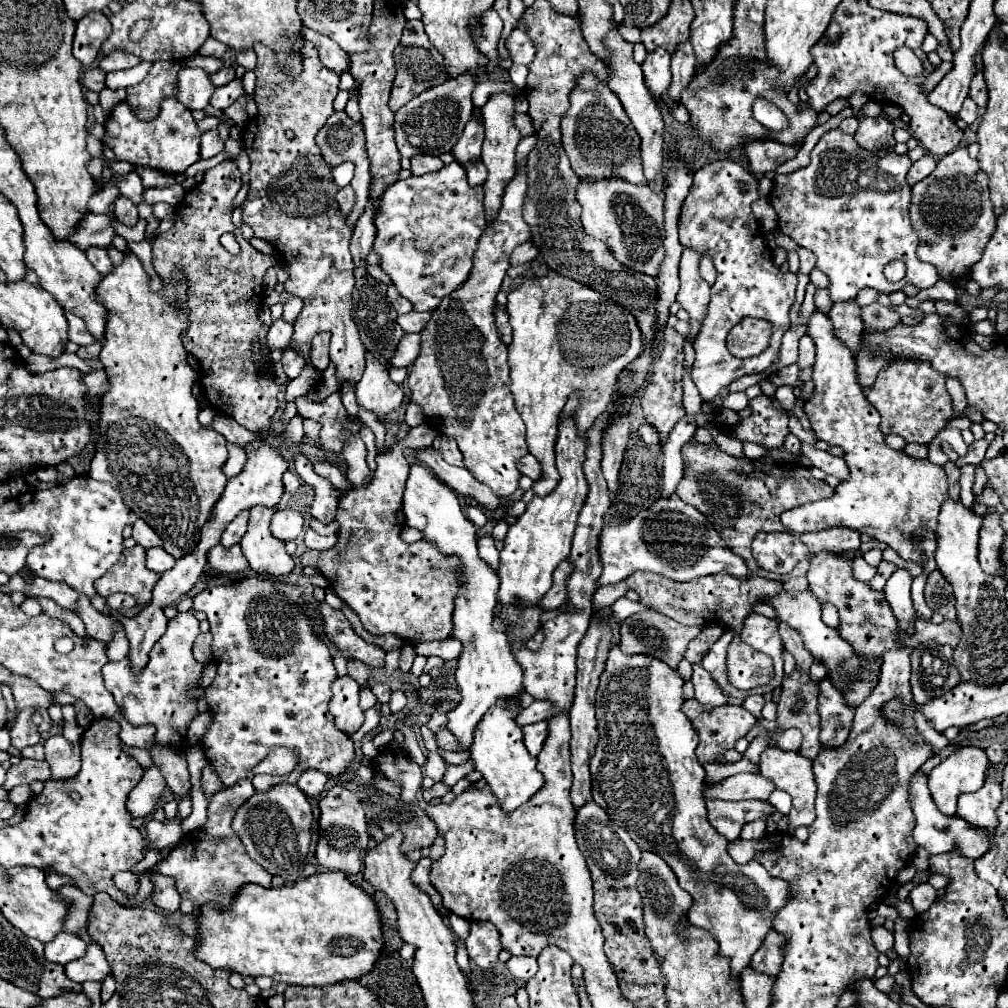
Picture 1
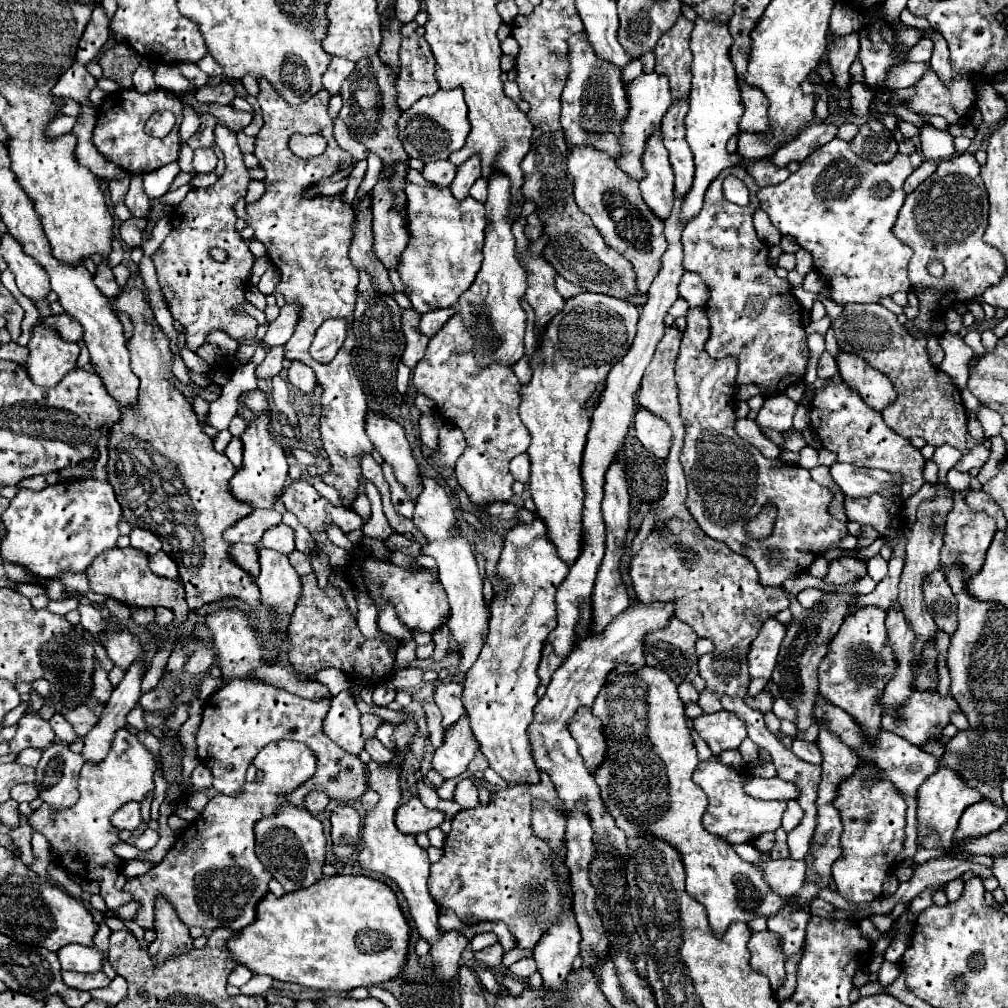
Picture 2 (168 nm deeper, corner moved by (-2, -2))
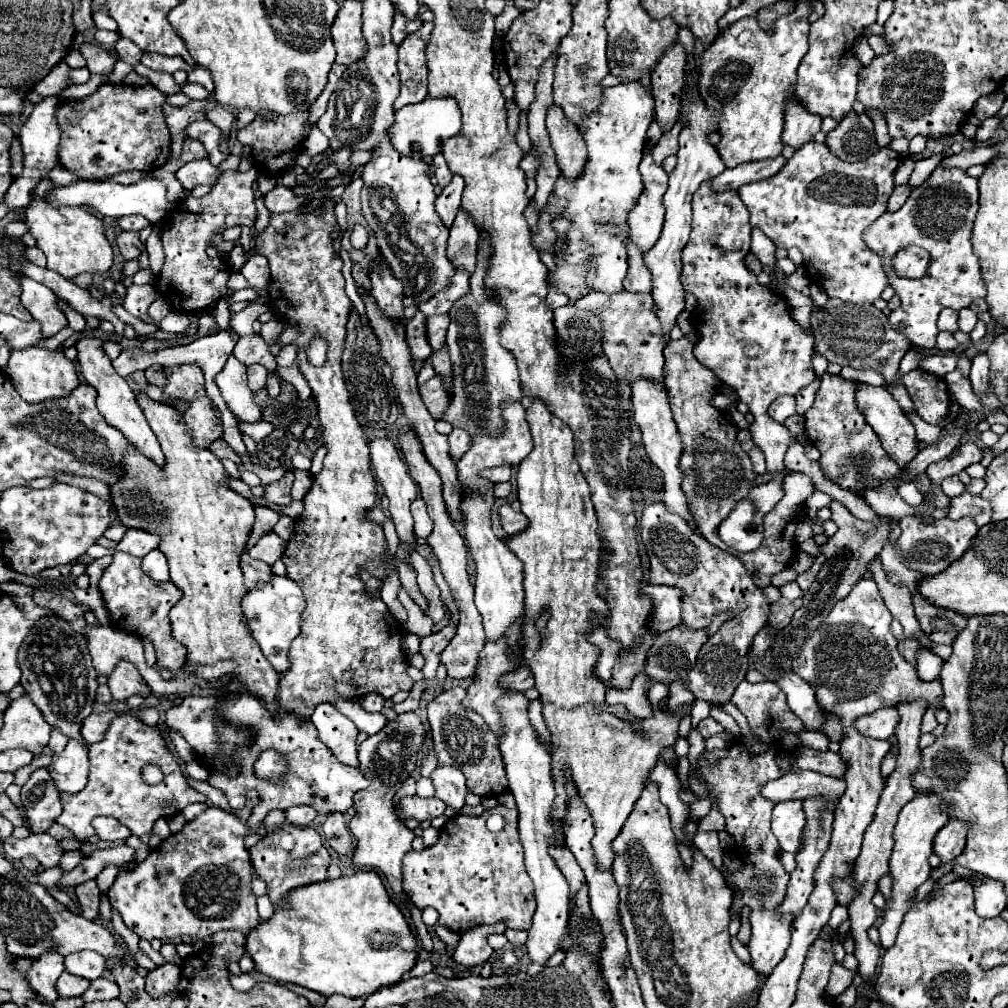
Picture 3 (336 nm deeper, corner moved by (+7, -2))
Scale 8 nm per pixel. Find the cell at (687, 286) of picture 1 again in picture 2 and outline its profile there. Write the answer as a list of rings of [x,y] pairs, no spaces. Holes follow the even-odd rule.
[[[690,307],[686,315],[686,329],[682,335],[680,353],[676,359],[676,383],[680,389],[680,407],[682,407],[682,419],[686,425],[686,437],[682,447],[682,467],[688,481],[688,499],[686,507],[700,525],[700,529],[720,541],[726,543],[734,553],[740,553],[748,557],[754,567],[760,573],[762,585],[782,585],[788,577],[804,573],[816,557],[824,555],[828,549],[840,549],[840,541],[848,535],[846,521],[840,521],[828,513],[828,505],[832,501],[832,491],[828,487],[818,485],[808,469],[788,465],[780,457],[778,459],[766,459],[756,447],[742,441],[734,431],[734,387],[736,387],[736,369],[738,365],[728,361],[714,361],[704,351],[704,343],[708,339],[708,315],[706,307]],[[766,505],[776,507],[776,523],[772,529],[772,535],[766,539],[752,539],[746,533],[746,525],[750,519],[754,519]],[[768,551],[780,551],[784,555],[784,561],[780,565],[770,565],[766,561]]]

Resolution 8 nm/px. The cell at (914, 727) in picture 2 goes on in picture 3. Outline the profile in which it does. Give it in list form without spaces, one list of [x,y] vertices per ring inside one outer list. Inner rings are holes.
[[[885,707],[885,709],[879,709],[875,713],[869,713],[869,715],[855,719],[855,729],[861,735],[873,737],[873,739],[891,739],[897,723],[899,723],[897,709]]]

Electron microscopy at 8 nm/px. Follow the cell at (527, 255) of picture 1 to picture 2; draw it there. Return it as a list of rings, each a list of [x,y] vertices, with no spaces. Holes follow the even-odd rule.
[[[532,213],[532,215],[528,217],[528,225],[526,225],[524,233],[526,233],[526,237],[528,237],[530,241],[538,241],[538,239],[540,239],[540,235],[542,235],[542,223],[540,223],[540,219],[536,217],[536,213]]]

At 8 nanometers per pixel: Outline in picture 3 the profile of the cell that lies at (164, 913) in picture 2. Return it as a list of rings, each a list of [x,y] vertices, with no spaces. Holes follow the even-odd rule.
[[[165,963],[165,965],[157,967],[155,971],[149,971],[149,975],[145,979],[145,991],[153,999],[175,995],[177,985],[179,985],[179,973],[181,973],[181,969],[171,963]]]

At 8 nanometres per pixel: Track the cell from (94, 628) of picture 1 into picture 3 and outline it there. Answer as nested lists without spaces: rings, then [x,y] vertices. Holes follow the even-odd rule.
[[[121,661],[115,667],[115,671],[109,675],[107,685],[111,689],[113,699],[117,699],[117,701],[125,701],[131,695],[143,695],[143,697],[151,695],[151,687],[145,683],[145,679],[137,671],[137,667],[127,661]]]

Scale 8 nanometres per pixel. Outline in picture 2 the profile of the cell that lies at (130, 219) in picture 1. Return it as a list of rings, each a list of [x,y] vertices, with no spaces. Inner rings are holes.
[[[128,219],[120,225],[120,239],[128,247],[142,245],[142,229],[146,229],[148,219]]]

